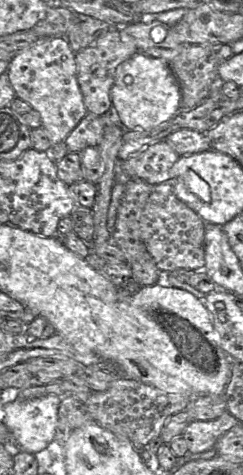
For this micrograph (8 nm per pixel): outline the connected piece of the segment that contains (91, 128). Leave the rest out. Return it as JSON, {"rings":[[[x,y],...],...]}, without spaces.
{"rings":[[[88,112],[68,134],[64,142],[69,152],[81,152],[88,147],[97,147],[103,135],[102,116]]]}

